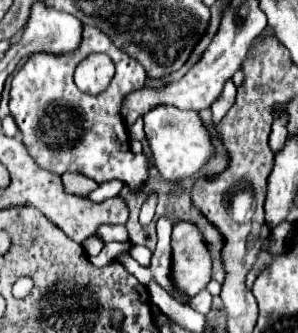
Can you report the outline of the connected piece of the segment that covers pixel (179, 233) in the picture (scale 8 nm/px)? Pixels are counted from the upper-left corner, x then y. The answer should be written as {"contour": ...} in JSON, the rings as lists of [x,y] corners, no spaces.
{"contour":[[[178,222],[172,228],[172,264],[170,264],[170,280],[172,284],[194,298],[202,292],[210,282],[212,260],[202,242],[200,232],[190,222]]]}

